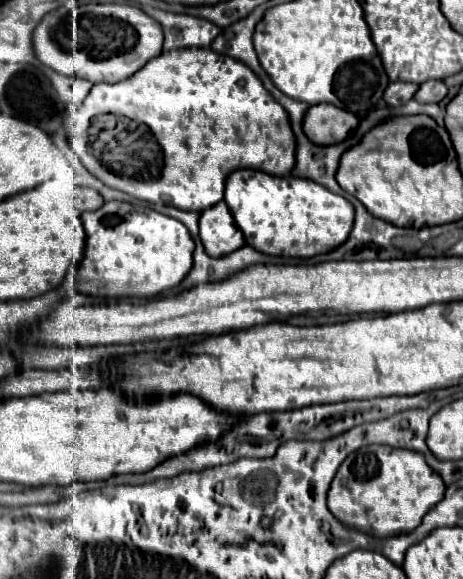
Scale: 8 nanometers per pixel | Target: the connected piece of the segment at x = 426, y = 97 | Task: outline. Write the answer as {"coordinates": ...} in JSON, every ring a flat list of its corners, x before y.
{"coordinates":[[425,81,419,85,419,93,415,93,417,101,423,103,439,103,447,95,447,87,443,81]]}

